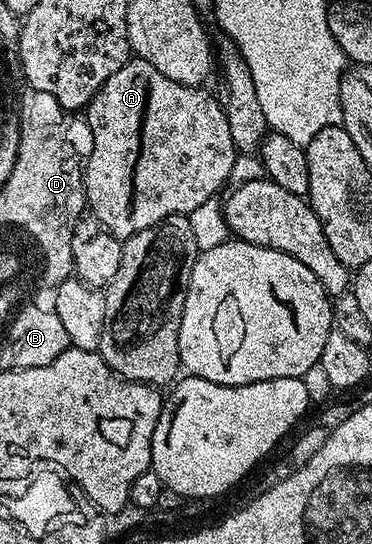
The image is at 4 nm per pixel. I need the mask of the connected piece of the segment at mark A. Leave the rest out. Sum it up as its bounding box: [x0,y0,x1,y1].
[83,58,239,241]

